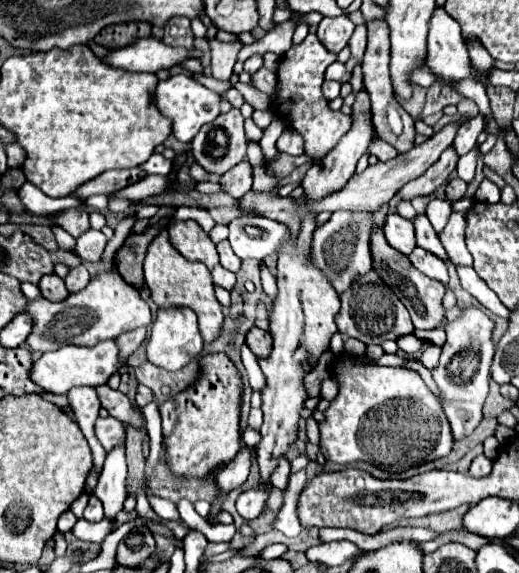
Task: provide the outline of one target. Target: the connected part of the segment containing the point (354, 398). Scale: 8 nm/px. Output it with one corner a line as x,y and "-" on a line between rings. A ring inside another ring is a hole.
341,353
333,357
329,373
339,385
337,397
323,413
325,421
319,423
319,447
329,453
329,461
339,465
373,461
387,473
399,473
451,453
453,439
447,417
417,371
369,365
359,357

